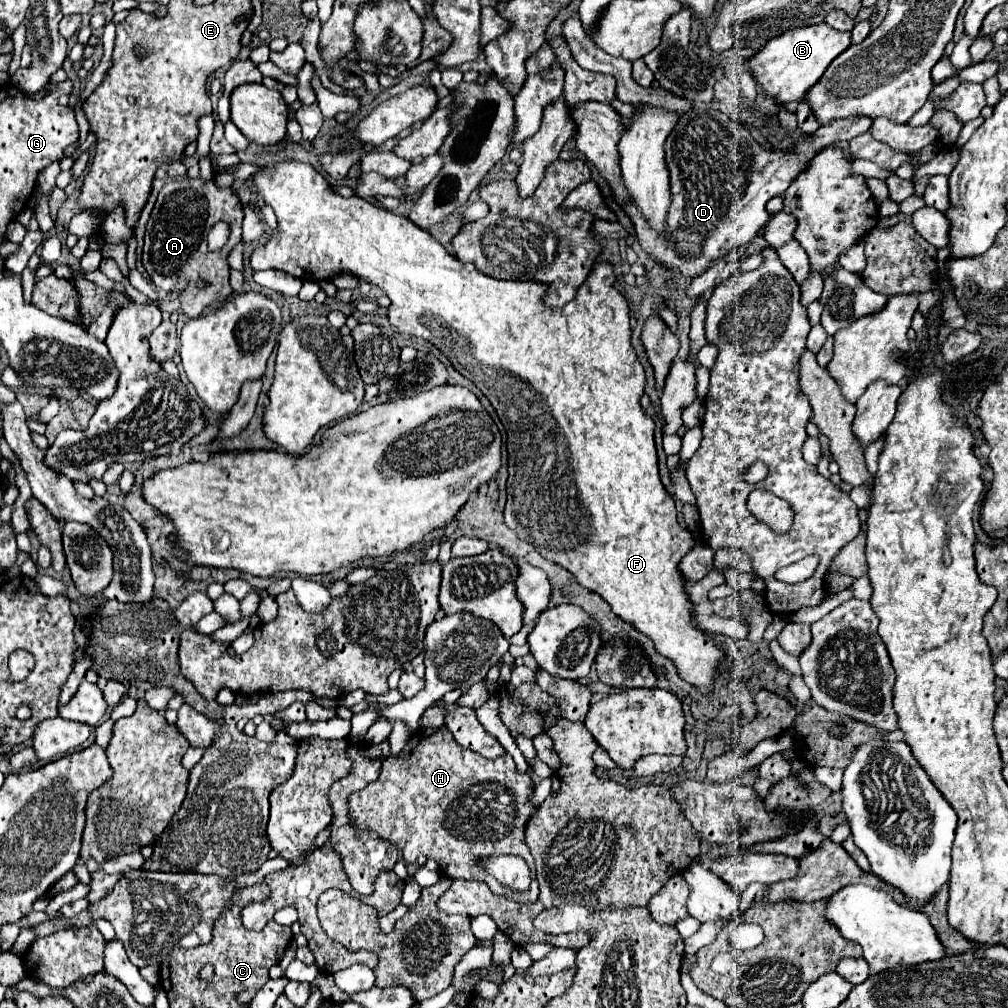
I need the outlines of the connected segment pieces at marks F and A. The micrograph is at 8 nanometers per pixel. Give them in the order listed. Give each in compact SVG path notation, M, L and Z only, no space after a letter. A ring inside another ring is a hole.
M280 161L274 167L264 167L264 169L256 171L252 175L252 183L254 183L256 193L262 197L262 201L274 209L278 223L280 223L280 233L272 235L270 243L254 249L254 253L250 257L252 267L256 271L258 269L280 269L280 271L294 275L300 281L330 281L340 273L348 273L348 275L358 277L360 281L368 281L376 287L380 287L392 301L390 313L388 313L390 323L400 333L416 335L416 337L422 337L422 339L428 339L430 343L434 343L450 359L450 363L454 365L456 371L460 371L464 377L474 381L474 385L490 399L498 417L502 419L504 429L508 433L508 471L510 471L508 501L506 501L506 509L504 509L506 525L512 531L516 531L524 541L534 545L546 559L568 569L582 587L602 595L610 603L612 611L618 617L622 617L624 621L634 625L638 631L650 635L650 639L656 645L656 651L670 657L676 663L682 679L686 679L688 683L696 685L702 691L708 691L712 685L712 679L714 679L712 671L716 667L718 659L724 657L724 653L718 651L718 647L712 643L712 639L708 635L702 635L702 631L692 623L692 603L686 597L684 579L678 573L678 563L696 545L696 541L688 529L682 529L678 525L674 499L660 483L656 445L654 445L656 425L642 411L642 405L640 405L640 399L642 399L644 387L646 387L646 373L644 373L644 367L640 365L636 351L630 343L630 339L632 339L630 307L628 307L628 301L624 299L624 295L614 287L614 283L616 283L614 265L606 263L606 261L598 261L570 303L566 303L564 307L548 307L544 303L544 299L548 295L546 285L542 285L538 281L502 281L502 279L490 279L488 275L482 275L474 265L470 265L470 263L464 265L456 257L448 255L448 251L428 231L420 229L408 217L402 217L402 215L396 215L396 213L386 211L382 207L376 207L374 203L364 201L358 195L352 195L348 199L338 195L332 189L332 185L322 177L322 173L316 167L312 167L310 163Z
M202 179L186 183L170 181L162 187L156 205L152 209L152 215L148 219L142 263L154 287L164 293L172 293L178 279L188 281L188 287L178 295L182 311L188 317L198 317L204 313L204 309L218 307L220 303L232 297L228 255L240 243L242 219L244 211L240 199L230 189L216 187L214 181L210 183L204 183ZM218 221L230 223L232 233L228 243L220 251L212 253L208 251L206 235ZM198 283L204 283L204 287L198 287Z

